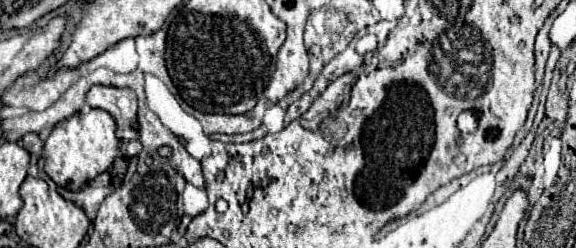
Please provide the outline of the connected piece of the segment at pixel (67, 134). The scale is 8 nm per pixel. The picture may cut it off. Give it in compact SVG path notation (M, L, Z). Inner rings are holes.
M85 108L79 114L59 122L49 138L45 140L43 148L43 160L45 160L45 174L57 184L67 190L81 190L85 184L89 184L95 176L107 172L113 164L113 160L119 153L119 140L115 136L115 120L105 110L97 108Z

